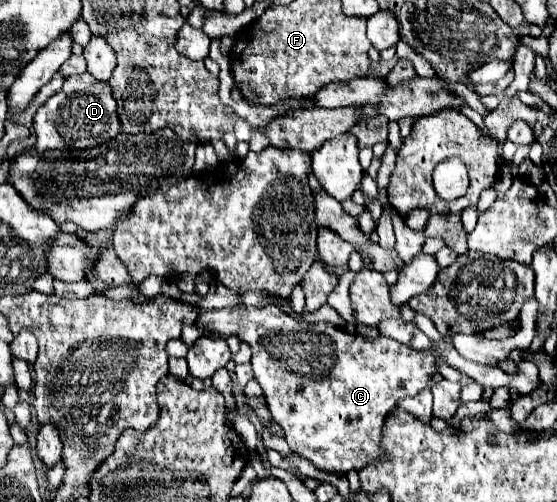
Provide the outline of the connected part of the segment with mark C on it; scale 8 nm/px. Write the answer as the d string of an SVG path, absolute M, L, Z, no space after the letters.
M271 304L271 306L265 306L265 308L245 306L245 308L209 310L209 312L203 312L203 314L197 318L197 326L199 326L205 334L209 334L209 336L213 336L213 334L215 334L215 336L237 334L241 340L245 340L245 342L251 344L251 348L253 348L251 364L253 364L255 380L257 380L259 386L263 388L263 394L265 394L265 400L267 400L267 408L269 408L273 420L285 430L285 440L287 440L287 444L291 446L293 452L297 452L297 454L301 454L303 458L307 458L309 462L313 462L315 468L323 470L323 472L329 472L329 474L331 474L331 472L333 472L333 474L347 474L349 470L361 470L363 466L367 466L369 462L373 462L373 460L381 454L379 438L381 438L381 428L383 428L383 422L385 422L387 414L391 414L391 410L395 410L399 398L403 398L403 396L411 396L411 394L417 394L419 390L423 390L423 388L427 386L431 374L435 372L435 362L437 362L437 360L445 360L445 362L447 362L449 366L453 366L455 370L459 370L459 372L471 376L471 378L473 378L475 382L479 382L483 388L499 388L499 386L507 386L507 388L515 388L519 394L529 394L531 390L535 390L535 388L541 386L541 376L539 376L539 370L537 370L535 362L525 362L525 360L523 360L523 362L519 364L519 368L517 368L515 374L507 374L507 372L503 372L503 370L497 368L497 366L481 366L481 364L475 364L475 362L471 362L471 360L465 360L463 356L457 354L457 350L453 348L453 344L447 344L447 342L435 342L435 348L433 348L433 350L415 350L415 348L411 348L411 346L405 346L405 344L401 344L401 342L397 342L397 340L391 340L391 338L385 338L385 336L379 336L379 338L367 342L367 340L363 340L361 336L357 336L357 334L347 334L343 328L337 328L337 326L333 326L333 324L329 324L329 328L327 328L329 332L327 332L327 330L319 330L317 324L313 324L313 332L309 332L307 328L303 328L305 322L297 322L297 320L293 320L291 316L287 316L285 312L281 312L281 310L279 310L277 306L273 306L273 304Z

